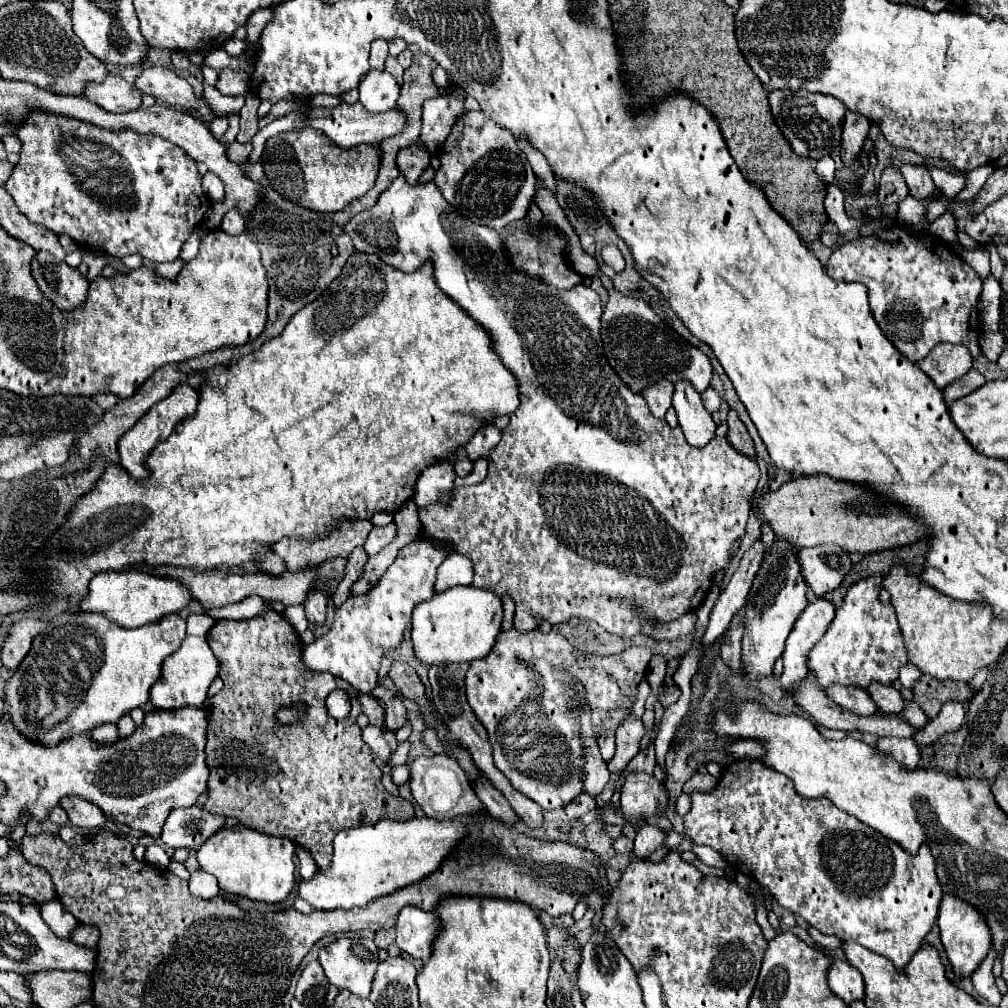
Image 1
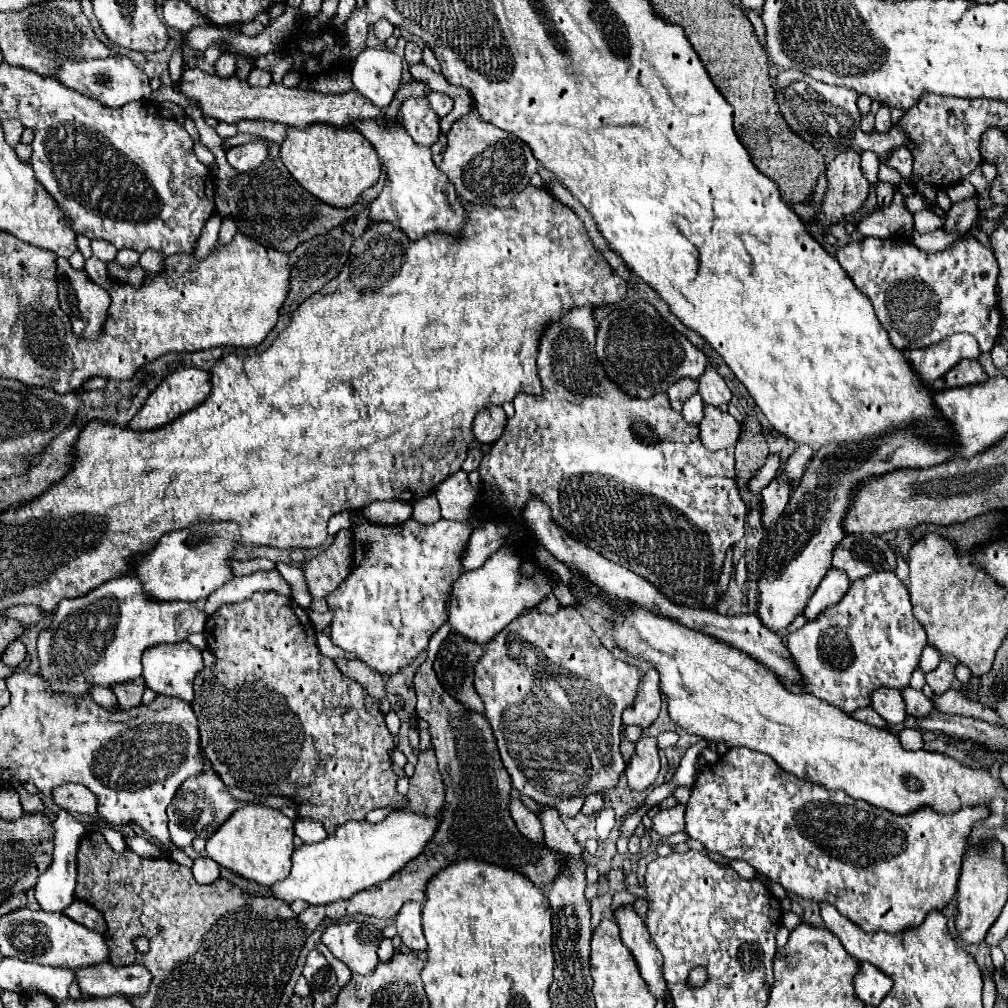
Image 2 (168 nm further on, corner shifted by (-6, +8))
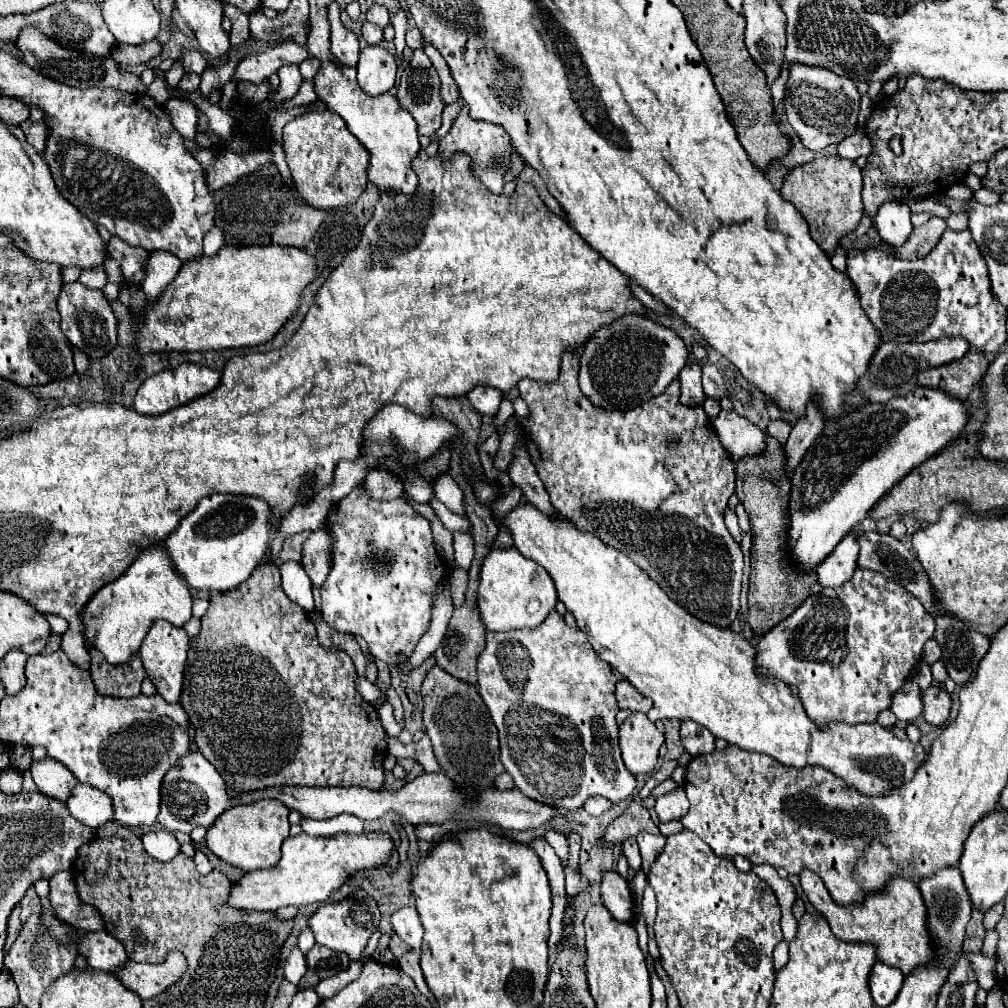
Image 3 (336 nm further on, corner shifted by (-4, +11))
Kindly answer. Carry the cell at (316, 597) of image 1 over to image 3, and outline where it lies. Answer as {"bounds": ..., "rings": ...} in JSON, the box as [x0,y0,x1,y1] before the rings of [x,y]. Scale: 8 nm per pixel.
{"bounds":[302,527,332,587],"rings":[[[322,527],[310,535],[304,543],[302,565],[314,587],[322,587],[328,577],[328,569],[332,569],[332,539],[328,537],[328,529]]]}

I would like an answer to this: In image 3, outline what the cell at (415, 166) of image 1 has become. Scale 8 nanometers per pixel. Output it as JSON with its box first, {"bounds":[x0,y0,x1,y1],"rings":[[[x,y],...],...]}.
{"bounds":[396,49,444,137],"rings":[[[422,49],[414,51],[410,65],[404,69],[396,97],[414,117],[418,133],[432,137],[440,127],[444,103],[440,99],[440,77]]]}

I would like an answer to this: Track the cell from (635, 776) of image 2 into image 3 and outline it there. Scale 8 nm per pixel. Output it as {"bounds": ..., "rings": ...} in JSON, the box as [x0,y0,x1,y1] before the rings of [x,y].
{"bounds":[620,713,664,775],"rings":[[[630,713],[620,725],[620,749],[626,769],[632,775],[650,775],[658,763],[658,749],[664,735],[644,713]]]}

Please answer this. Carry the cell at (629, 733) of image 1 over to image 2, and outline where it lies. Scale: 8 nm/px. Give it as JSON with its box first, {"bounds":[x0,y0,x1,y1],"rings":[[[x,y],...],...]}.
{"bounds":[622,664,662,728],"rings":[[[642,664],[640,674],[642,674],[642,682],[638,684],[638,694],[632,706],[624,710],[622,722],[626,726],[648,728],[658,718],[662,706],[658,692],[658,674],[654,672],[654,668],[650,668],[650,664]]]}

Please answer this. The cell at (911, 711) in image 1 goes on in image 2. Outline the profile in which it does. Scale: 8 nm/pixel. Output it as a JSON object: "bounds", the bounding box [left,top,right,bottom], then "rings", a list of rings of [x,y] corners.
{"bounds":[932,690,998,724],"rings":[[[948,690],[942,696],[934,696],[932,698],[936,704],[936,710],[940,712],[948,712],[948,714],[960,714],[960,716],[972,716],[972,718],[982,718],[990,724],[998,724],[998,714],[988,708],[982,706],[980,702],[972,702],[966,696],[962,696],[958,690]]]}

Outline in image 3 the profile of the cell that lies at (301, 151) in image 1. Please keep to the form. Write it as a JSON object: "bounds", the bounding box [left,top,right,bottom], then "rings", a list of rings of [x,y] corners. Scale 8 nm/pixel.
{"bounds":[282,109,370,209],"rings":[[[312,109],[292,119],[282,129],[286,163],[292,181],[304,201],[316,209],[336,209],[354,203],[368,183],[370,155],[364,145],[348,131],[342,117],[330,109]]]}

